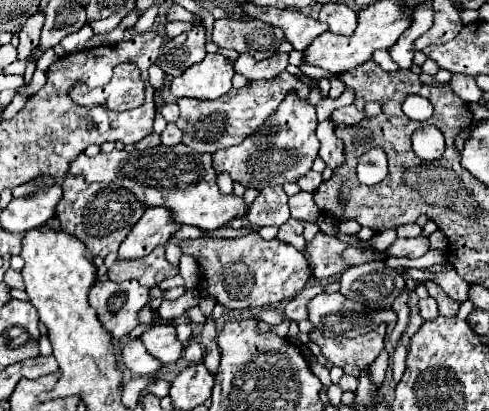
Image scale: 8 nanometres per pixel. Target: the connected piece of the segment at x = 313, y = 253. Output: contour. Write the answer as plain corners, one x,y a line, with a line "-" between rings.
321,231
305,247
303,253
307,255
307,261
313,265
313,275
317,279
327,279
331,275
345,271
347,267
389,257
387,251
377,251
377,249
361,251
359,247
347,247
337,237
325,235

